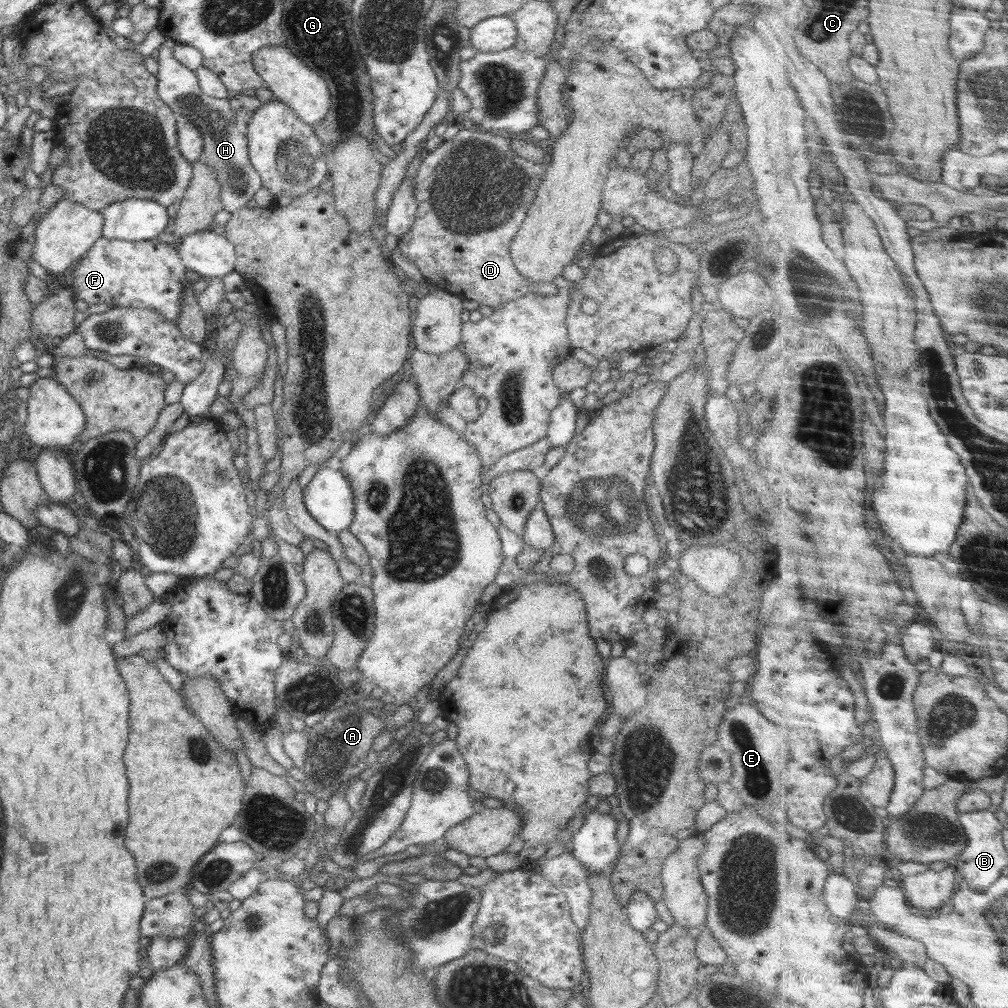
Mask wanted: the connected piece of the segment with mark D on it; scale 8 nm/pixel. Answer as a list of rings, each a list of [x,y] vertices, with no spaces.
[[[459,129],[451,140],[426,152],[420,169],[413,178],[417,214],[412,230],[399,239],[397,250],[412,260],[427,281],[456,296],[498,308],[501,304],[527,294],[548,296],[556,294],[558,287],[552,282],[531,283],[514,266],[510,244],[520,230],[526,210],[535,199],[537,188],[545,175],[545,167],[530,162],[512,150],[510,139],[495,132]]]

